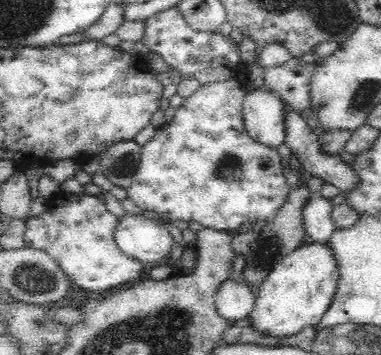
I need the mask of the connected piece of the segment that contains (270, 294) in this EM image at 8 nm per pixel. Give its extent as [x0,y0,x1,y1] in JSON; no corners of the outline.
[249,242,340,338]

